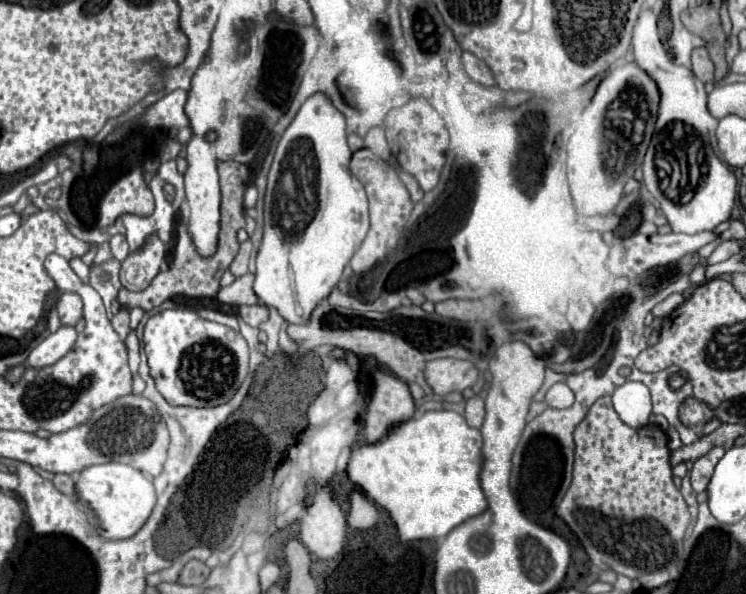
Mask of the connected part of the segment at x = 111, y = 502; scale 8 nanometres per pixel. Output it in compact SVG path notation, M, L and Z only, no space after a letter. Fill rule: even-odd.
M120 462L96 464L82 470L76 480L76 492L82 500L90 504L92 512L100 520L100 532L104 532L108 540L134 536L144 526L156 504L156 492L152 480L144 476L140 470Z

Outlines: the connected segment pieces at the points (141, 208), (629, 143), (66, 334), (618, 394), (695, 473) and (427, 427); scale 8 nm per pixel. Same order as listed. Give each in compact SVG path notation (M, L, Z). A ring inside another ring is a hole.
M134 168L122 176L102 198L98 224L110 226L124 212L148 216L148 212L152 212L152 204L152 192L148 192L142 178L142 168Z
M636 62L618 64L602 78L566 146L570 192L582 216L614 212L626 180L644 160L658 116L658 102L660 90L656 82Z
M60 326L54 334L46 336L28 356L26 364L24 366L16 366L12 368L6 378L8 380L20 380L20 372L24 372L26 366L32 366L32 368L44 368L44 366L52 366L54 362L58 362L62 356L66 356L74 342L76 342L76 328L74 326Z
M626 382L612 394L614 410L618 416L632 428L642 428L648 424L648 416L652 412L648 386L642 382Z
M714 447L708 454L700 456L700 458L694 462L694 466L692 466L692 470L690 470L690 480L692 480L692 488L694 488L696 492L706 490L706 486L708 486L708 482L710 482L710 478L712 478L712 472L714 472L716 462L718 462L724 454L725 450L722 447Z
M432 410L398 424L384 440L352 450L348 478L388 510L402 542L436 540L488 508L480 488L482 464L480 432L452 410Z

